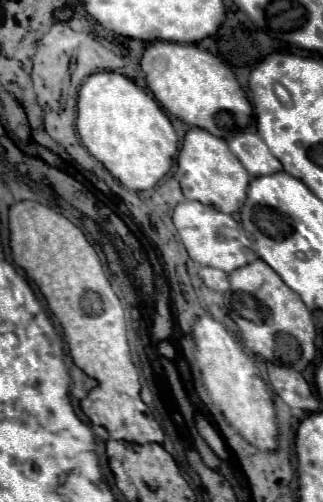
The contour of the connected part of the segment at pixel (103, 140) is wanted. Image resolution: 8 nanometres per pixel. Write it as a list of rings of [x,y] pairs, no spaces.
[[[96,72],[88,76],[88,80],[82,84],[78,92],[78,118],[76,128],[80,134],[82,144],[88,148],[88,152],[104,164],[104,168],[120,180],[120,184],[128,190],[150,190],[154,188],[172,168],[172,158],[178,150],[178,138],[176,132],[168,120],[168,116],[162,112],[162,108],[156,104],[152,96],[148,96],[140,86],[136,86],[130,78],[118,72]]]

